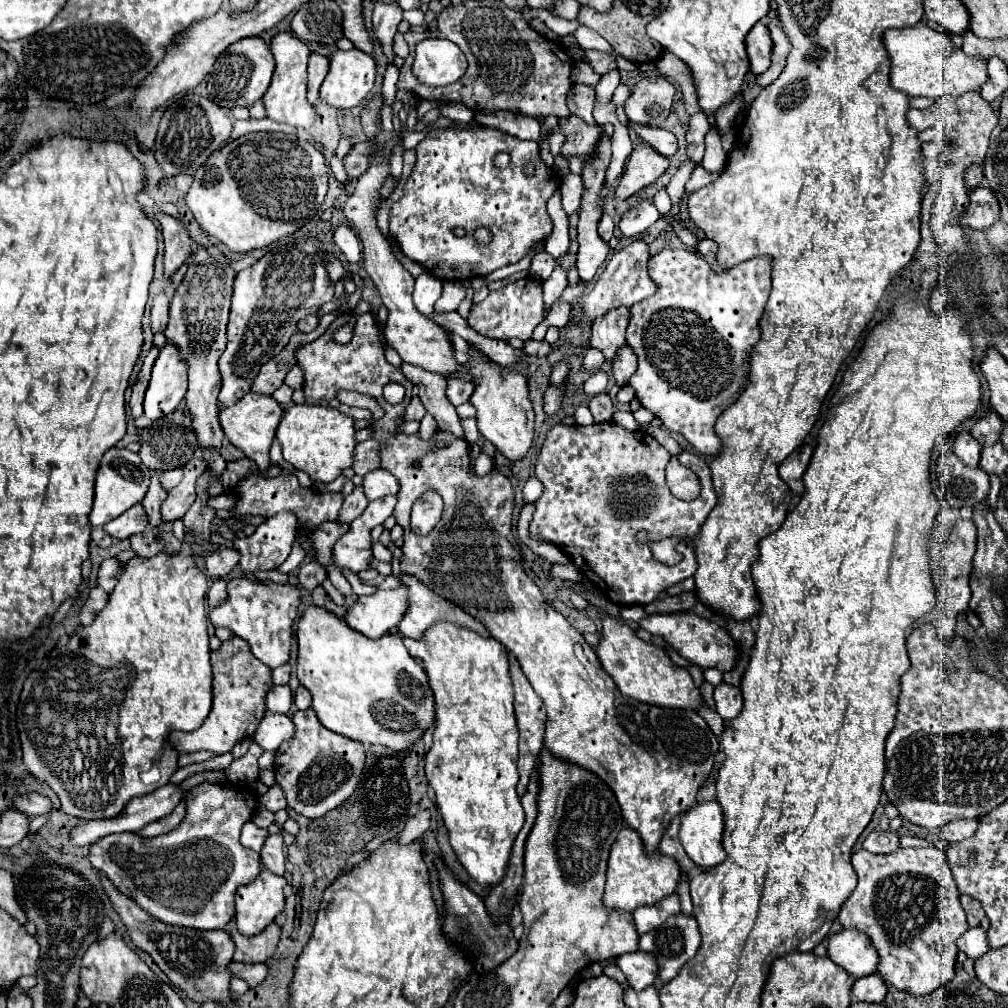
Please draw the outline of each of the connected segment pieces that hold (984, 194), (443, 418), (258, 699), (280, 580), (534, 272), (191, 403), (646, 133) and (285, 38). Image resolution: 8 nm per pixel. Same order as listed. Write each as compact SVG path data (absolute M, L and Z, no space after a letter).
M977 186L969 192L969 206L961 224L973 230L987 230L999 220L999 202L987 186Z
M403 364L401 370L413 384L419 386L419 398L425 410L437 420L439 430L451 432L453 436L465 440L461 418L455 412L455 406L451 404L451 400L447 398L447 378L421 370L413 364Z
M233 636L231 640L223 642L219 652L211 652L211 666L213 666L213 708L201 728L193 732L173 732L169 734L169 744L179 752L213 752L213 754L225 754L231 752L231 748L253 736L263 714L265 714L265 696L271 682L271 670L261 664L251 652L245 640L239 636Z
M265 570L265 571L257 571L254 573L255 577L260 580L260 577L263 580L271 580L278 584L283 584L288 581L289 574L281 573L277 570Z
M539 254L531 262L529 276L539 280L539 282L543 282L543 280L547 280L547 276L551 276L553 268L555 268L555 258L551 254Z
M199 246L197 254L191 256L191 260L193 264L189 264L189 270L171 302L165 338L171 344L177 344L181 358L185 360L189 370L189 390L185 402L187 402L187 412L191 414L193 432L197 432L197 450L211 448L219 452L225 442L225 434L219 424L219 408L217 408L217 396L221 390L221 376L217 362L227 344L225 328L229 318L233 278L237 272L231 268L225 256L219 258L209 256L205 246Z
M631 124L633 130L639 134L639 138L643 142L647 142L649 146L657 148L659 154L671 158L675 152L677 152L677 138L663 130L663 128L651 128L651 126L643 126L643 124Z
M289 32L275 34L271 38L269 48L271 48L273 56L275 56L277 68L275 68L271 86L263 96L267 118L271 118L275 122L289 124L293 128L309 128L313 124L313 120L315 120L315 106L311 106L307 102L307 98L305 98L305 92L307 92L307 62L309 62L311 50L309 50L309 46L305 42L297 40L297 36L289 34Z

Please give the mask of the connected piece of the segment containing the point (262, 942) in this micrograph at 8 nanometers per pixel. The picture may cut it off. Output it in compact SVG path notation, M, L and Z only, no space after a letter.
M275 922L269 924L269 928L265 928L257 936L247 938L237 930L231 930L229 934L235 942L235 956L233 956L235 962L249 962L249 964L265 962L273 956L279 942L279 926Z

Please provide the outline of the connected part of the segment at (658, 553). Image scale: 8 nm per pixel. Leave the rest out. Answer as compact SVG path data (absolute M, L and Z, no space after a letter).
M661 540L661 542L653 542L653 544L651 544L651 552L653 552L655 558L667 560L667 558L673 556L675 544L677 544L677 540Z

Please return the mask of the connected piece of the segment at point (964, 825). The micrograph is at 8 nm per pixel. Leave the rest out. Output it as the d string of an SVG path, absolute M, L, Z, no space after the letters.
M953 820L953 824L945 824L941 828L941 838L945 838L951 844L971 838L975 830L977 830L977 820Z

